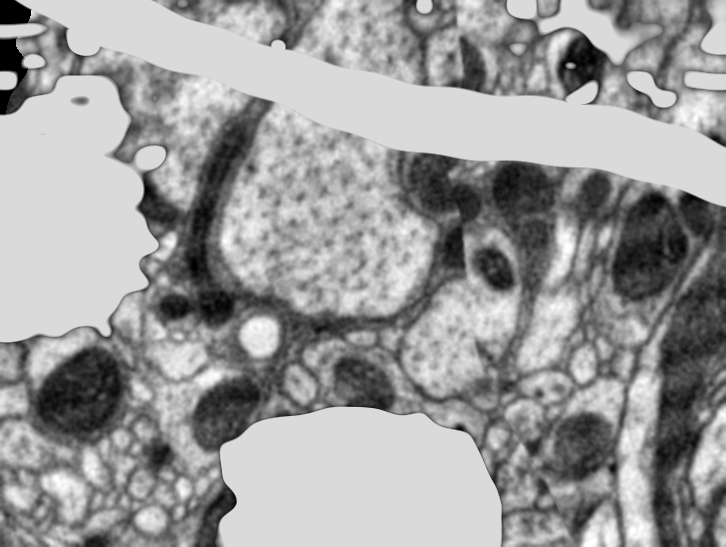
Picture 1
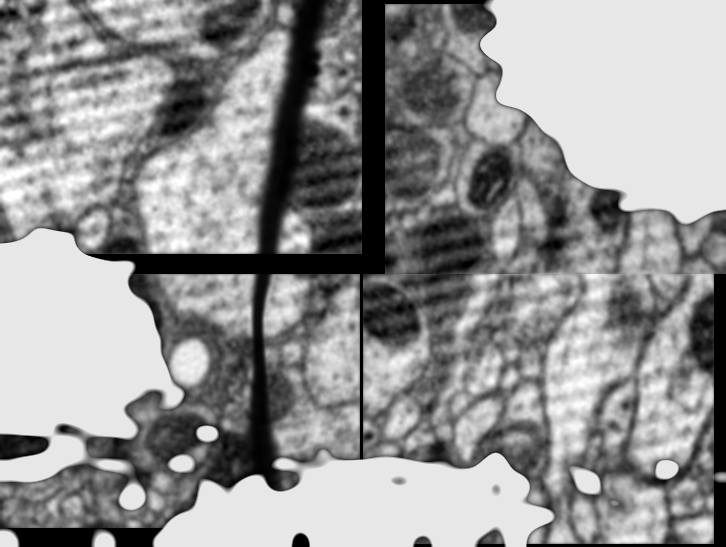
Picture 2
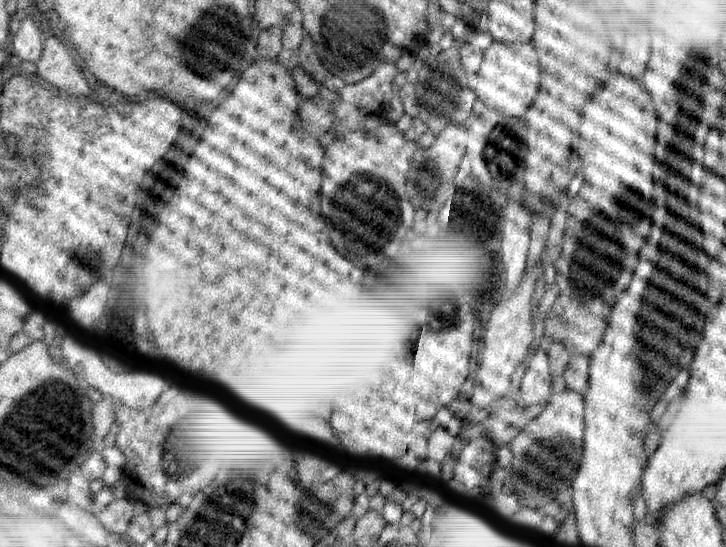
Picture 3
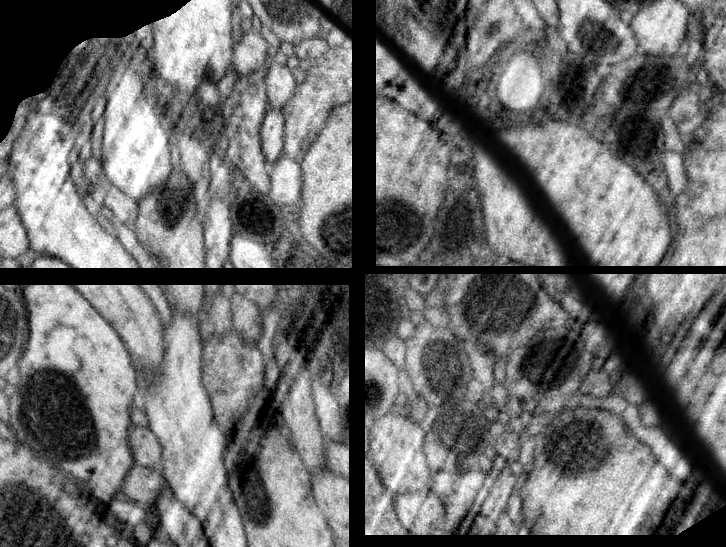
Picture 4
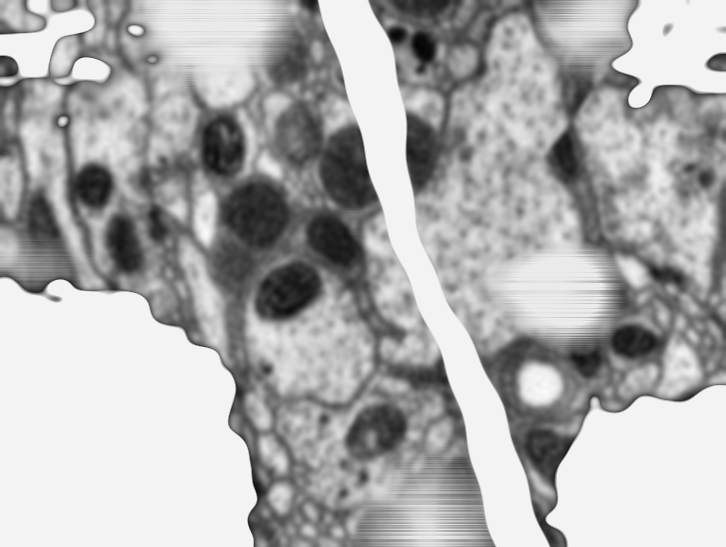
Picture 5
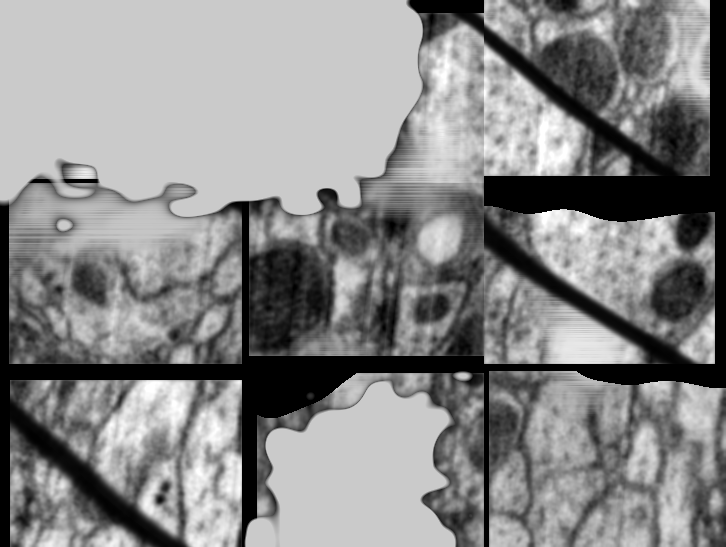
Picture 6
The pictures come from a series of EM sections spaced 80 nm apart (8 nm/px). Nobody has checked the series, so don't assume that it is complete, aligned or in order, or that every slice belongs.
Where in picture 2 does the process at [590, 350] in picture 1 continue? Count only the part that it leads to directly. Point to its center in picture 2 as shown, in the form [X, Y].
[483, 377]

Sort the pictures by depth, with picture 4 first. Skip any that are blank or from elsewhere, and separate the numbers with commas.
4, 6, 2, 5, 3, 1

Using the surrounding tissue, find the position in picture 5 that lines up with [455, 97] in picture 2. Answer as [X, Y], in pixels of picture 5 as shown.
[266, 68]

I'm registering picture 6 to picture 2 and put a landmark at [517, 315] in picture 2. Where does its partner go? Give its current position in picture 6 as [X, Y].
[69, 413]

